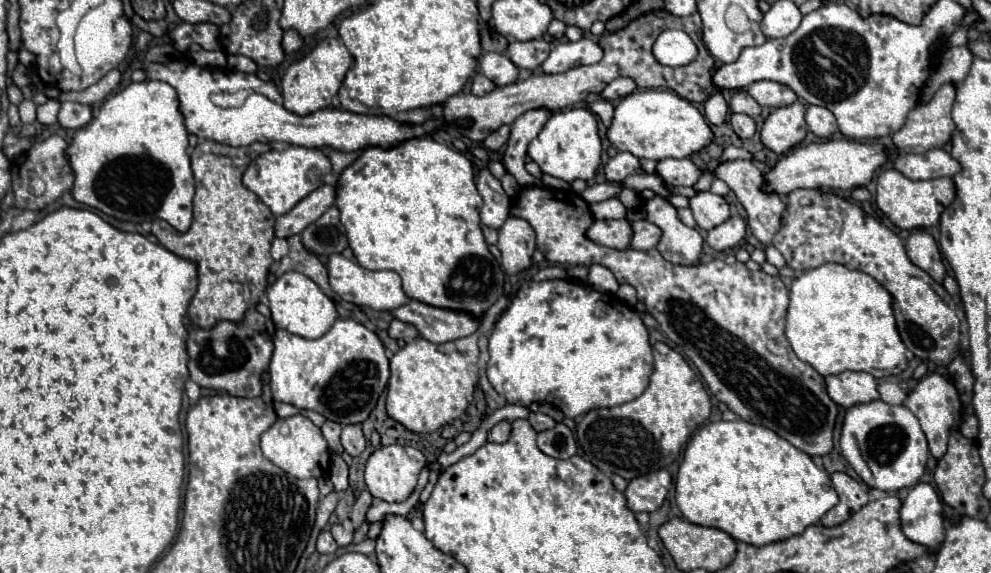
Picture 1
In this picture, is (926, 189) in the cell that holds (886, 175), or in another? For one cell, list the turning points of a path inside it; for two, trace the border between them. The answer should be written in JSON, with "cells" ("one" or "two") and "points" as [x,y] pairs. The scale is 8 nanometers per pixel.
{"cells":"one","points":[[919,187]]}

